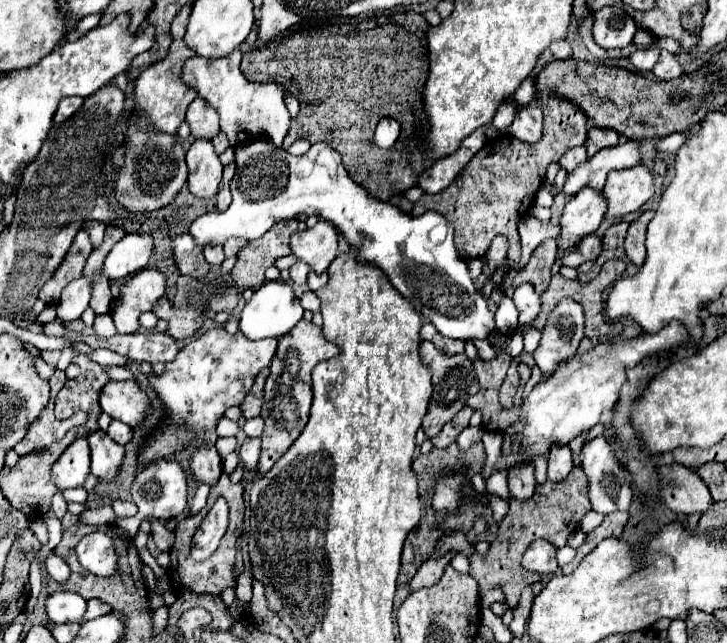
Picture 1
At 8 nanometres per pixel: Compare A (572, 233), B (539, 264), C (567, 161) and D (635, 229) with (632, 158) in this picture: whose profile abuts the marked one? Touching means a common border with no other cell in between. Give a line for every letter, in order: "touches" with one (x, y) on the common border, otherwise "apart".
A: touches (583, 187)
B: apart
C: touches (578, 165)
D: apart

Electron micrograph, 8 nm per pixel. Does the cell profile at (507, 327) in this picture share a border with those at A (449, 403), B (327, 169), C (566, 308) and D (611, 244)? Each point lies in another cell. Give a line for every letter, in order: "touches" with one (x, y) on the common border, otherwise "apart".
A: apart
B: touches (494, 319)
C: apart
D: apart

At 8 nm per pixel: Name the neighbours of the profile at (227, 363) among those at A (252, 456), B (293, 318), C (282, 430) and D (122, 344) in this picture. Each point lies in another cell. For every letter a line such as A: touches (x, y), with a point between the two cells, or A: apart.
A: apart
B: touches (258, 339)
C: touches (274, 353)
D: touches (174, 359)

